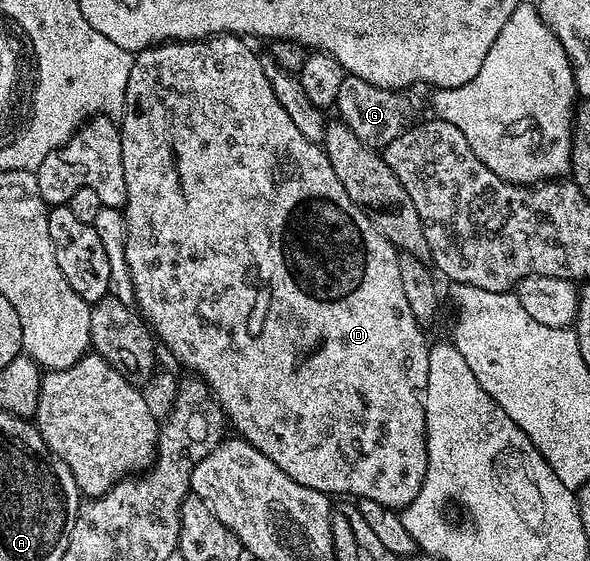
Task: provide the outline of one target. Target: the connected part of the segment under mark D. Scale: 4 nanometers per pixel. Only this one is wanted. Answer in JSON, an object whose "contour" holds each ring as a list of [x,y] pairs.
{"contour":[[[225,33],[223,35],[210,35],[206,39],[186,39],[183,41],[169,41],[158,43],[155,47],[148,47],[139,52],[132,60],[130,69],[130,81],[126,81],[126,97],[124,109],[118,119],[120,136],[122,137],[122,169],[126,173],[126,201],[123,205],[125,229],[127,231],[125,253],[126,263],[129,266],[130,277],[133,278],[134,293],[136,294],[135,306],[139,314],[146,320],[149,328],[154,332],[155,338],[161,344],[168,346],[168,351],[184,367],[189,367],[189,372],[195,373],[203,379],[215,395],[216,400],[222,405],[227,422],[237,427],[239,438],[245,439],[254,449],[258,449],[282,473],[286,473],[298,485],[306,485],[306,489],[320,491],[329,497],[355,497],[356,499],[369,499],[378,501],[382,505],[393,509],[403,509],[418,497],[418,489],[422,489],[422,481],[426,477],[428,468],[428,454],[426,453],[426,413],[424,412],[424,390],[430,373],[430,361],[428,360],[429,340],[424,340],[425,328],[416,320],[414,313],[410,313],[410,301],[406,301],[406,293],[402,290],[402,280],[398,273],[398,261],[400,255],[395,247],[389,243],[382,233],[366,217],[366,213],[346,193],[342,181],[338,181],[338,173],[334,173],[334,165],[330,165],[328,155],[323,146],[318,143],[306,141],[301,131],[290,121],[286,109],[278,105],[278,97],[274,97],[274,89],[270,89],[270,81],[266,81],[266,73],[260,64],[261,56],[255,55],[247,47],[245,40],[239,35]]]}

